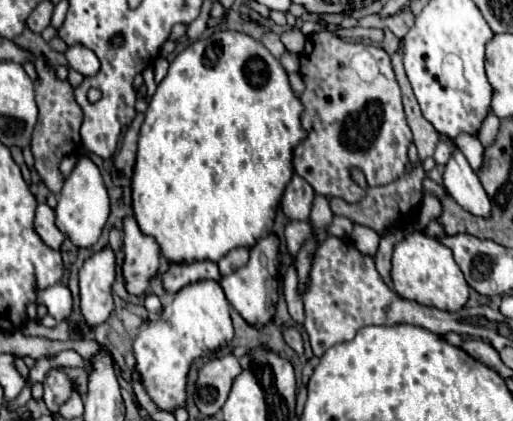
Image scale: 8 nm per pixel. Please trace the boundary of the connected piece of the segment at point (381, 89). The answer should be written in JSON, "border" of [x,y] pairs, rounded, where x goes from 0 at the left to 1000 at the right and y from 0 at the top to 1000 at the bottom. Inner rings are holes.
{"border":[[[622,76],[598,90],[595,119],[583,128],[583,176],[595,195],[583,238],[595,252],[587,299],[598,323],[571,356],[571,399],[606,437],[614,461],[657,466],[680,485],[700,480],[708,470],[708,447],[688,428],[688,399],[700,399],[712,413],[719,442],[747,442],[778,423],[793,390],[793,347],[805,323],[786,271],[778,200],[754,124],[727,105],[684,105],[641,76]]]}

